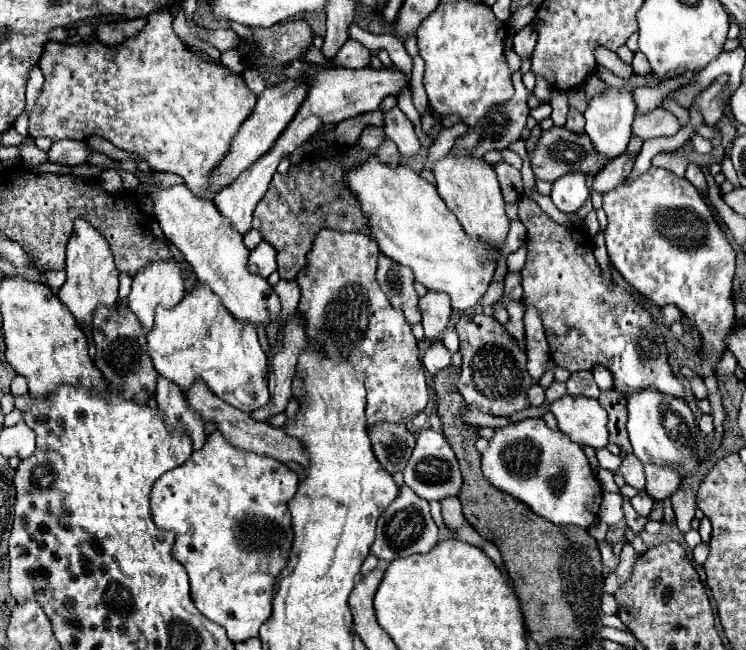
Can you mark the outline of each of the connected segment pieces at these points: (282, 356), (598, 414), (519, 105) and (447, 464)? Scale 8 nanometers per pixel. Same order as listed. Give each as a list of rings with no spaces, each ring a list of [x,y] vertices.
[[[290,316],[284,328],[284,346],[272,348],[268,360],[270,402],[264,408],[250,412],[254,420],[268,422],[272,416],[286,410],[286,404],[292,398],[292,380],[296,376],[296,360],[302,346],[304,346],[304,332],[300,324],[294,322],[294,316]]]
[[[566,394],[550,402],[548,410],[554,414],[558,428],[566,432],[574,442],[592,448],[606,448],[606,410],[598,404],[598,400]]]
[[[520,70],[512,75],[512,82],[514,82],[514,96],[504,102],[504,104],[496,104],[492,108],[488,108],[484,120],[476,126],[472,126],[464,136],[460,136],[454,144],[454,152],[460,152],[460,150],[470,150],[472,156],[476,158],[482,158],[486,152],[490,150],[506,150],[512,142],[520,140],[522,136],[522,130],[526,128],[526,120],[528,120],[528,114],[530,114],[530,108],[528,108],[528,96],[532,94],[524,84],[522,84],[522,74]]]
[[[426,428],[418,434],[414,452],[412,452],[408,466],[404,470],[404,484],[408,484],[424,500],[442,500],[442,498],[458,494],[458,490],[462,486],[458,460],[454,456],[450,444],[446,442],[446,438],[440,432]]]

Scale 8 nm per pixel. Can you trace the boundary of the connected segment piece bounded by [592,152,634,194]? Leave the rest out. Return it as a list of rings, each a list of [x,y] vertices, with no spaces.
[[[624,152],[624,154],[620,154],[620,156],[616,156],[600,174],[594,176],[594,180],[592,180],[592,190],[604,194],[604,192],[608,192],[608,190],[612,190],[612,188],[624,184],[624,180],[626,180],[626,176],[630,174],[632,166],[634,166],[634,158],[632,158],[630,154]]]

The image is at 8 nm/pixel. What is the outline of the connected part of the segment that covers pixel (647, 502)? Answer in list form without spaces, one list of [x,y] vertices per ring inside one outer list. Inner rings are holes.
[[[646,493],[636,495],[631,499],[633,508],[642,516],[648,516],[653,506],[653,499]]]

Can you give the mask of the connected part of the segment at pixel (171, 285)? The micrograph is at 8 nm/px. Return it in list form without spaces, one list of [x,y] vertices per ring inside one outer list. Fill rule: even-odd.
[[[176,258],[156,260],[140,268],[136,278],[132,278],[128,306],[146,328],[152,328],[154,308],[158,304],[164,304],[168,308],[178,304],[184,296],[184,286],[186,262],[180,262]]]

